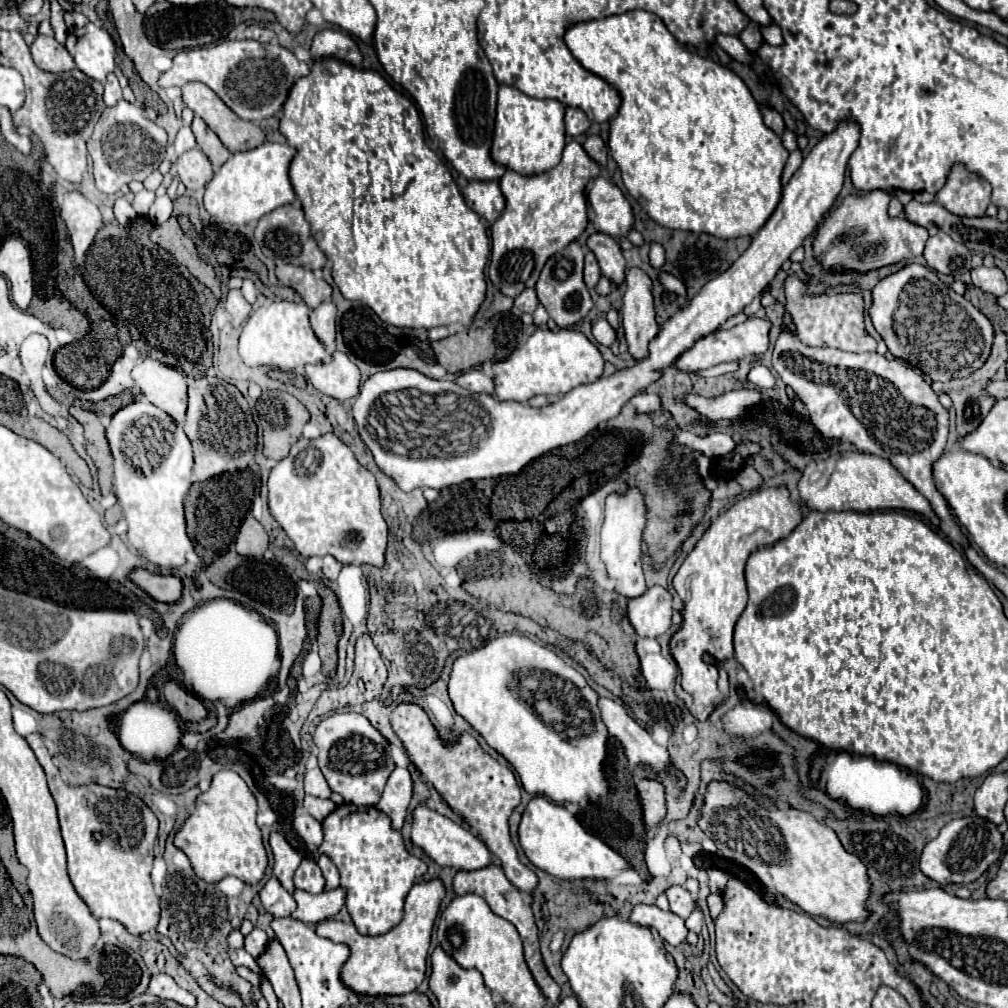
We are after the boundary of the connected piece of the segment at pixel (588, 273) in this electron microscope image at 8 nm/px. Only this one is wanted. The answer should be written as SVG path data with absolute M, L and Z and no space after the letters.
M588 250L588 252L586 252L586 262L584 262L584 282L586 282L586 286L592 290L592 288L598 284L600 276L602 276L600 266L598 266L594 254Z

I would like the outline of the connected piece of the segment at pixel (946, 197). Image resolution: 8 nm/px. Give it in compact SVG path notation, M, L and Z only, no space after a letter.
M956 166L948 176L946 186L936 194L936 202L956 216L980 218L990 204L990 192L992 188L984 178Z

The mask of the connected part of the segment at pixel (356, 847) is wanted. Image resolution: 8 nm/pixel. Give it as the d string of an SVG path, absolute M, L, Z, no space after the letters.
M354 804L336 806L336 810L322 820L322 830L324 830L324 842L320 844L318 850L320 854L328 856L340 872L340 886L346 890L344 906L348 908L356 930L368 936L386 934L402 920L404 900L412 884L426 874L426 864L406 850L402 830L392 828L390 816L374 806L354 806Z

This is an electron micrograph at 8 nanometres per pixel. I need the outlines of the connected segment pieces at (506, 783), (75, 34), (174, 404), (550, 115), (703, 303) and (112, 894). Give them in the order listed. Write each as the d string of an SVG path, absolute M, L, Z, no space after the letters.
M400 704L394 708L392 730L404 744L410 760L422 772L422 776L432 782L432 786L442 794L450 808L470 828L478 830L492 856L500 862L506 878L518 890L532 894L538 886L538 876L520 862L508 834L508 818L520 804L520 786L512 770L488 756L470 734L462 734L454 748L446 748L446 744L438 740L438 732L434 732L434 726L430 724L426 712L422 712L422 708L418 708L416 704Z
M92 22L68 32L66 50L74 58L78 70L102 84L108 72L114 70L114 42L104 28Z
M152 358L134 366L132 378L142 394L160 410L170 414L176 422L186 418L186 376Z
M502 84L498 90L498 114L492 142L492 158L520 174L542 174L560 162L566 144L564 132L566 106L558 100L526 96L514 86Z
M854 118L840 120L832 132L816 142L802 166L792 174L776 212L754 236L750 248L724 274L706 282L684 308L662 324L660 334L650 340L648 356L616 370L612 376L576 386L556 404L530 408L520 402L498 402L494 396L464 392L464 388L454 382L434 380L406 368L370 376L362 384L352 410L358 432L372 450L378 468L396 480L404 492L424 486L440 490L466 480L518 474L534 458L578 442L600 422L618 416L622 406L660 380L662 372L670 368L682 352L690 350L700 338L716 332L730 316L740 314L758 292L774 280L788 256L802 246L832 208L844 184L848 158L856 150L858 140L860 124Z
M28 734L26 742L34 750L38 762L42 764L46 776L48 776L48 786L50 792L58 804L58 816L60 816L60 826L62 826L62 836L68 852L68 874L70 880L76 888L76 892L86 900L90 906L92 914L96 918L112 918L122 922L130 934L142 936L158 926L160 918L160 900L154 892L152 880L150 880L150 870L152 870L152 858L154 858L154 844L158 840L158 818L154 812L134 794L126 790L116 790L100 784L88 784L88 786L78 786L72 788L68 786L62 778L58 768L52 762L52 756L48 754L40 734Z

